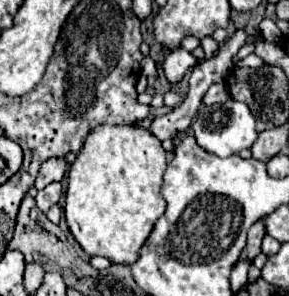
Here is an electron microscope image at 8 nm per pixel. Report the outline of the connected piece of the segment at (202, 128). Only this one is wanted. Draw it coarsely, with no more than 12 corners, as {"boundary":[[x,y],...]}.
{"boundary":[[247,103],[201,107],[197,143],[231,157],[257,139]]}

